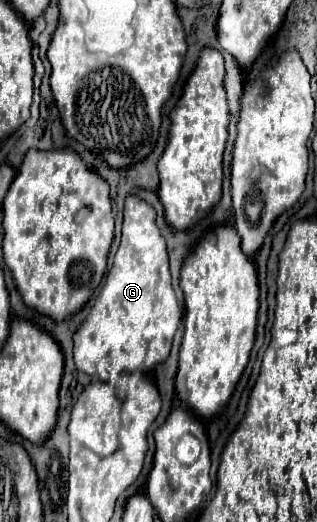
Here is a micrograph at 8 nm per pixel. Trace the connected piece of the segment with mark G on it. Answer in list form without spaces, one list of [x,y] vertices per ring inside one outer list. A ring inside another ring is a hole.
[[[128,196],[124,204],[124,224],[122,224],[122,240],[118,246],[118,252],[114,256],[114,264],[108,270],[106,284],[96,298],[88,318],[74,334],[74,362],[80,372],[90,374],[98,380],[116,380],[122,372],[148,372],[156,364],[164,362],[170,354],[172,336],[174,330],[180,324],[182,310],[178,306],[176,294],[172,290],[170,272],[168,272],[168,252],[166,252],[166,240],[162,238],[158,226],[156,226],[156,212],[148,202]]]

